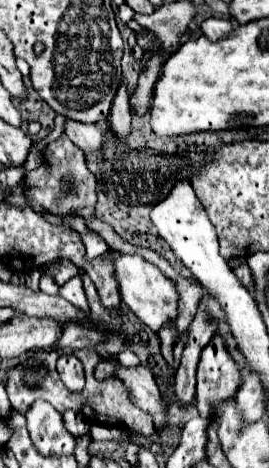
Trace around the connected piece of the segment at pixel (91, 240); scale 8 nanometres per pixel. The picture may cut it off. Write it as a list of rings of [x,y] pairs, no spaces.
[[[91,233],[80,235],[83,239],[85,246],[85,257],[87,257],[87,259],[95,259],[95,257],[99,257],[101,253],[105,253],[107,245],[105,245],[105,241],[103,241],[98,234]]]

